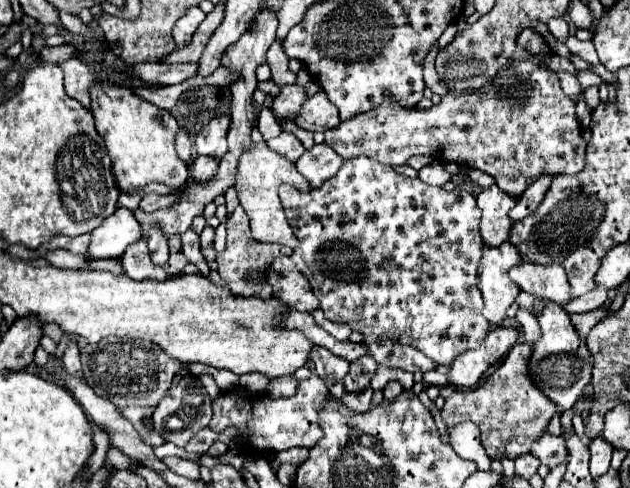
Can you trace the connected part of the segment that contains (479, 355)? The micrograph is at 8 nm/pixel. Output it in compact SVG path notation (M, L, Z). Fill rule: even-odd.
M494 327L486 335L486 343L474 351L466 351L454 359L448 371L448 383L452 387L470 389L486 373L490 365L500 361L510 347L518 341L518 331L512 327Z

